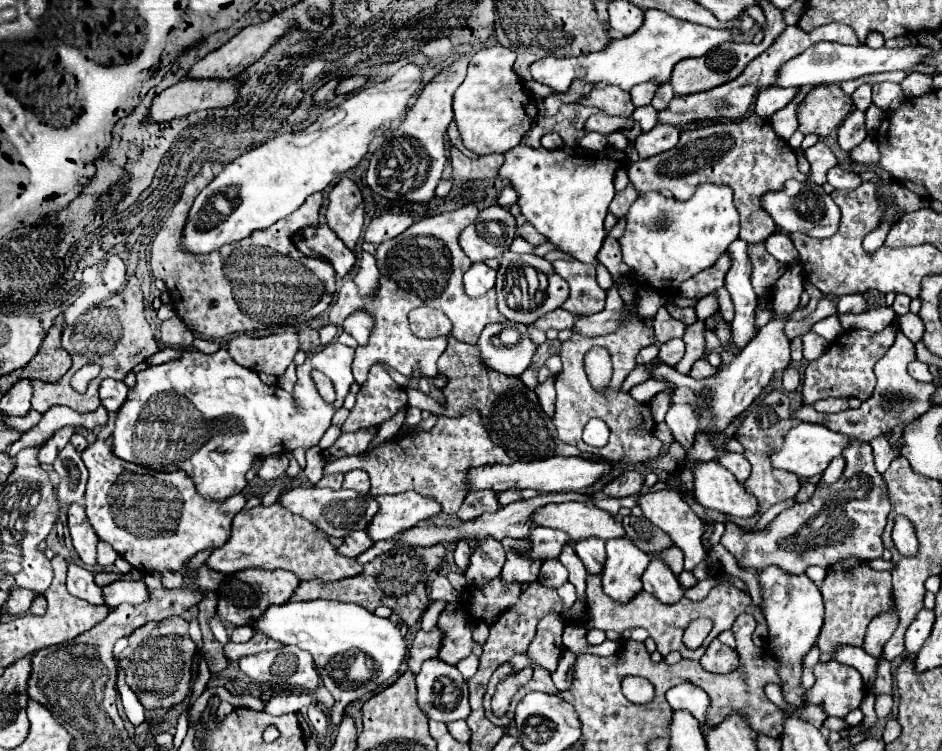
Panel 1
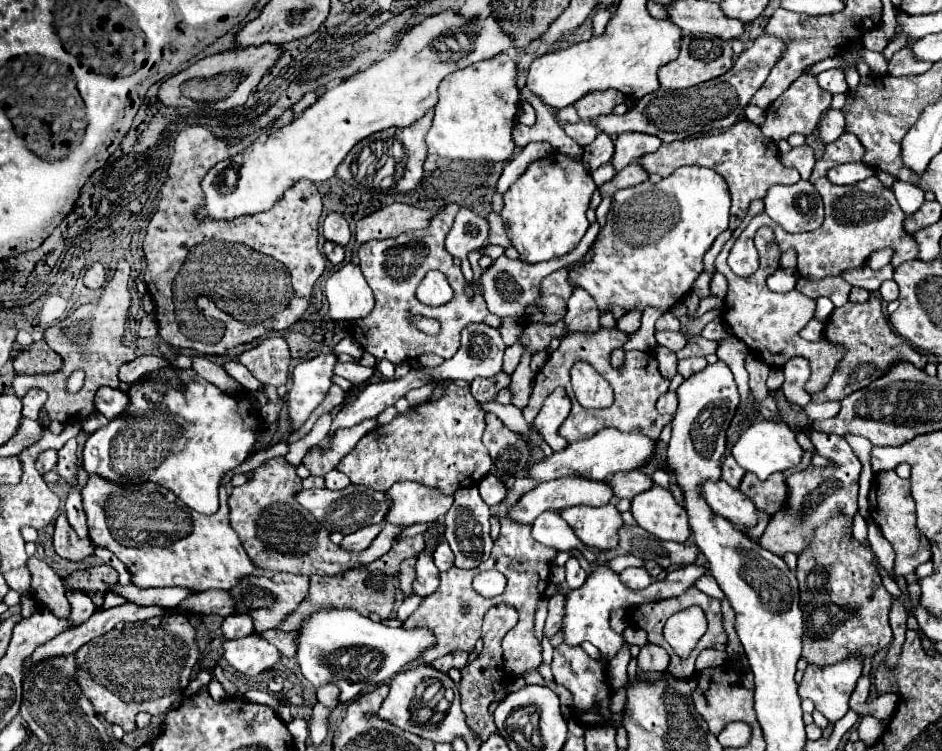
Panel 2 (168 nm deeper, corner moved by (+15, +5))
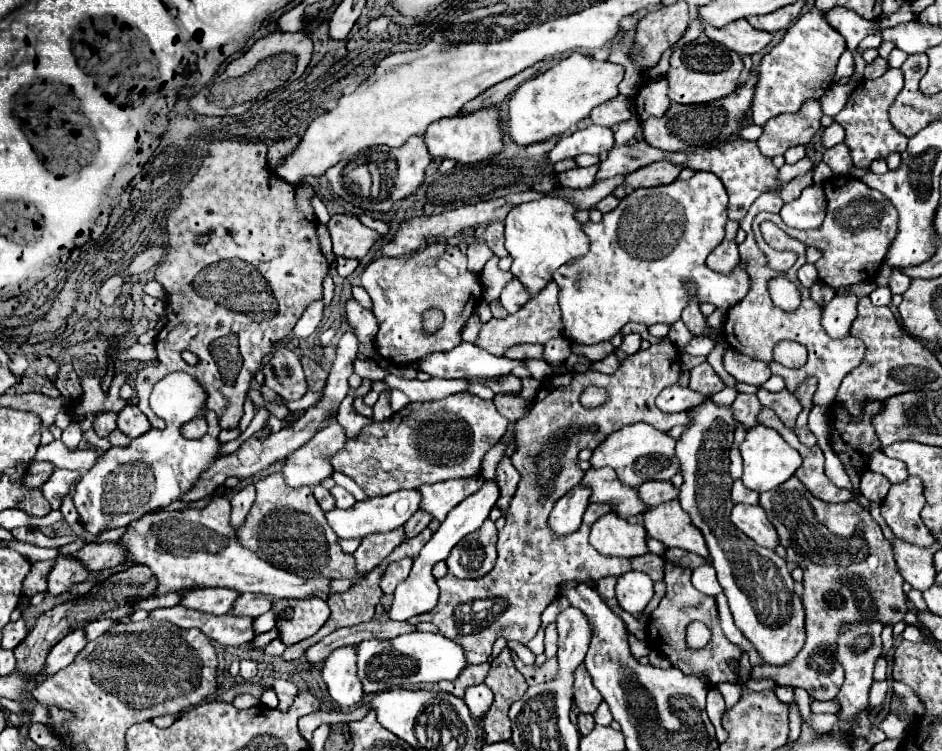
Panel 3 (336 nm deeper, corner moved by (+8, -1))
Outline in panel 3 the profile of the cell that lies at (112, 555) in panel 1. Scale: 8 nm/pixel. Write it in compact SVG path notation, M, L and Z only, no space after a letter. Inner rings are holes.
M74 421L74 423L70 423L70 425L64 429L62 441L64 441L70 449L76 449L78 443L80 443L80 439L82 439L82 431L80 431L80 425Z

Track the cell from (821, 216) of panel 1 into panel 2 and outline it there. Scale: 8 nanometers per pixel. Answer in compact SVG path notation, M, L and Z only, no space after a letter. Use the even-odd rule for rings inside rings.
M809 181L773 185L765 197L765 213L789 233L813 231L825 217L821 195Z

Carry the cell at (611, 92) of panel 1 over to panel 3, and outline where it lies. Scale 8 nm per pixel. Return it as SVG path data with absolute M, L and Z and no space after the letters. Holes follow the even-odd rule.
M616 95L614 99L606 101L604 105L598 105L590 113L592 123L602 125L602 127L614 127L620 121L630 119L630 101L626 95Z

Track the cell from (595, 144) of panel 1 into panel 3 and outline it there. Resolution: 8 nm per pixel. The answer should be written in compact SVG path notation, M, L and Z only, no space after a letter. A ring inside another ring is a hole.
M590 125L586 129L572 131L570 135L562 137L546 155L546 163L558 163L570 157L576 157L580 153L590 155L602 155L608 153L614 145L614 133L608 127Z

